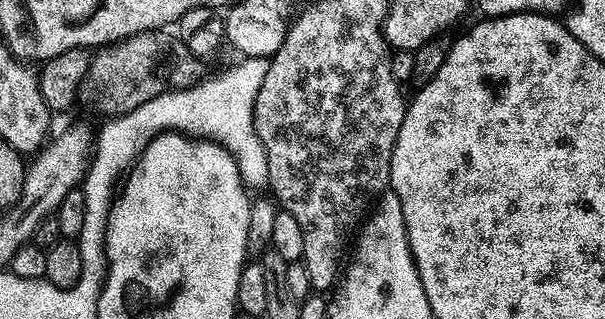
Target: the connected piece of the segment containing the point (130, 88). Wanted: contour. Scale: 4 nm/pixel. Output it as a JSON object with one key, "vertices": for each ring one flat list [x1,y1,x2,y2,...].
{"vertices":[[166,31,142,32,121,40,117,44,104,47,91,56,91,65,79,87,78,103,88,104,103,118,114,118,129,114,129,110,137,110,141,102,149,102,149,98,157,98,161,94,176,88,191,88,204,79,204,61,189,50,189,46,178,35,166,36]]}

